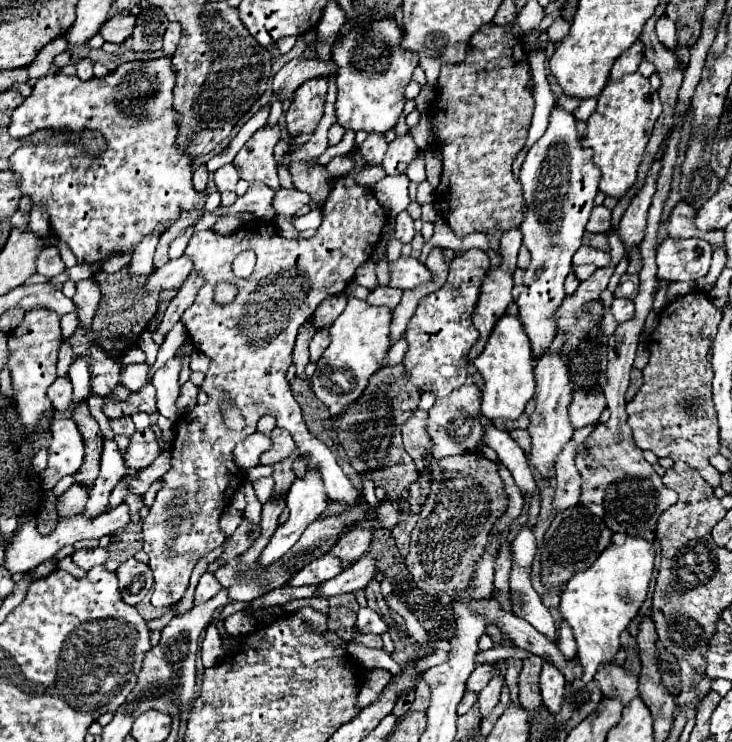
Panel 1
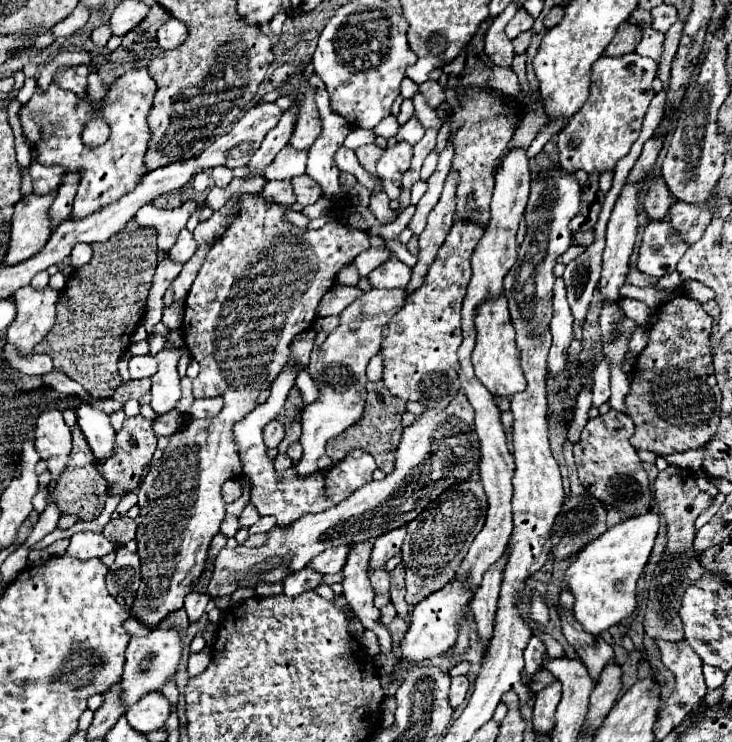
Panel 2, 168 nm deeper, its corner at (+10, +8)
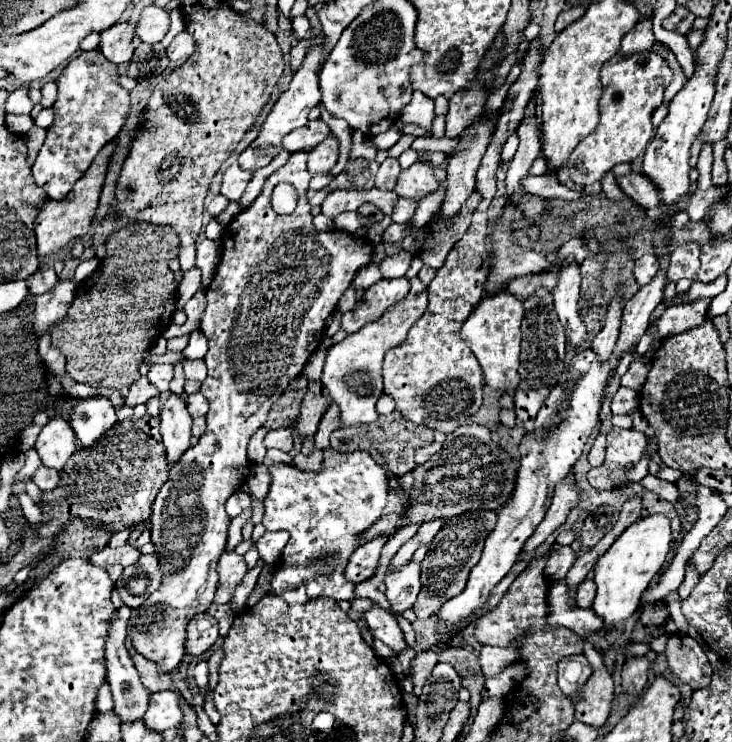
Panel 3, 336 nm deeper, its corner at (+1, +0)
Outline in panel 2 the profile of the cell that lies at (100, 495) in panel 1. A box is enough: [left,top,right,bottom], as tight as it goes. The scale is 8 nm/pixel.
[76,402,114,462]

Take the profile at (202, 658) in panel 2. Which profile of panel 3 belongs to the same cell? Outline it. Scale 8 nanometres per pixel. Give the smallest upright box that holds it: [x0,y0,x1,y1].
[203,688,219,724]

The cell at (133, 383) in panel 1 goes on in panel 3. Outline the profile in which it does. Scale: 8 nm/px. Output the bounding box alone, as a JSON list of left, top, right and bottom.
[147,364,173,392]

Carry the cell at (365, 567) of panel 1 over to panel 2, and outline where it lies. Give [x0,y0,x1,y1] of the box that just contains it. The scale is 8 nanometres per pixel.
[370,526,406,570]

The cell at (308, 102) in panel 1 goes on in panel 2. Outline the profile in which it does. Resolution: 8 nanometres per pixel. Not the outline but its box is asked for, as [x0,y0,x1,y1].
[290,86,322,150]

